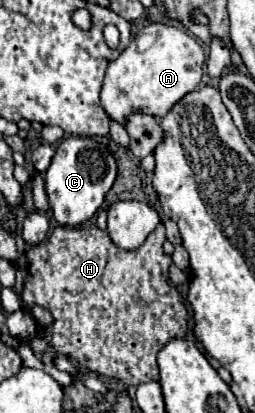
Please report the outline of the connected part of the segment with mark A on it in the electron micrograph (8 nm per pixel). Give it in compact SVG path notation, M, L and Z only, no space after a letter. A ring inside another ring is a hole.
M150 24L142 28L130 46L114 60L104 78L102 86L102 108L110 120L126 124L130 114L154 114L166 116L172 106L182 100L188 92L194 92L200 84L204 68L204 50L202 46L186 32L166 26Z

